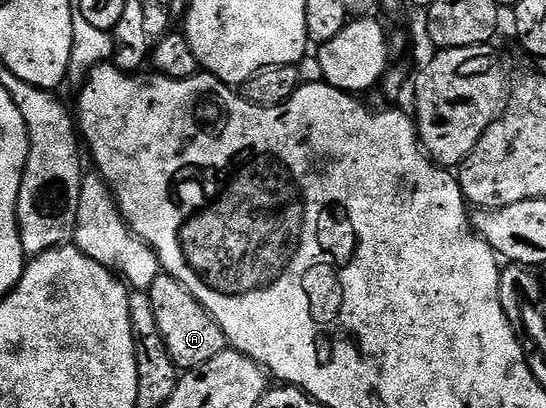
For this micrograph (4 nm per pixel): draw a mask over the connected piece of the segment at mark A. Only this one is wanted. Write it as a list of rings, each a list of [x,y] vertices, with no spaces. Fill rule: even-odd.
[[[157,276],[148,293],[155,310],[159,334],[178,369],[198,368],[211,362],[211,358],[215,358],[220,352],[226,351],[227,341],[215,318],[211,318],[209,311],[173,276]]]

